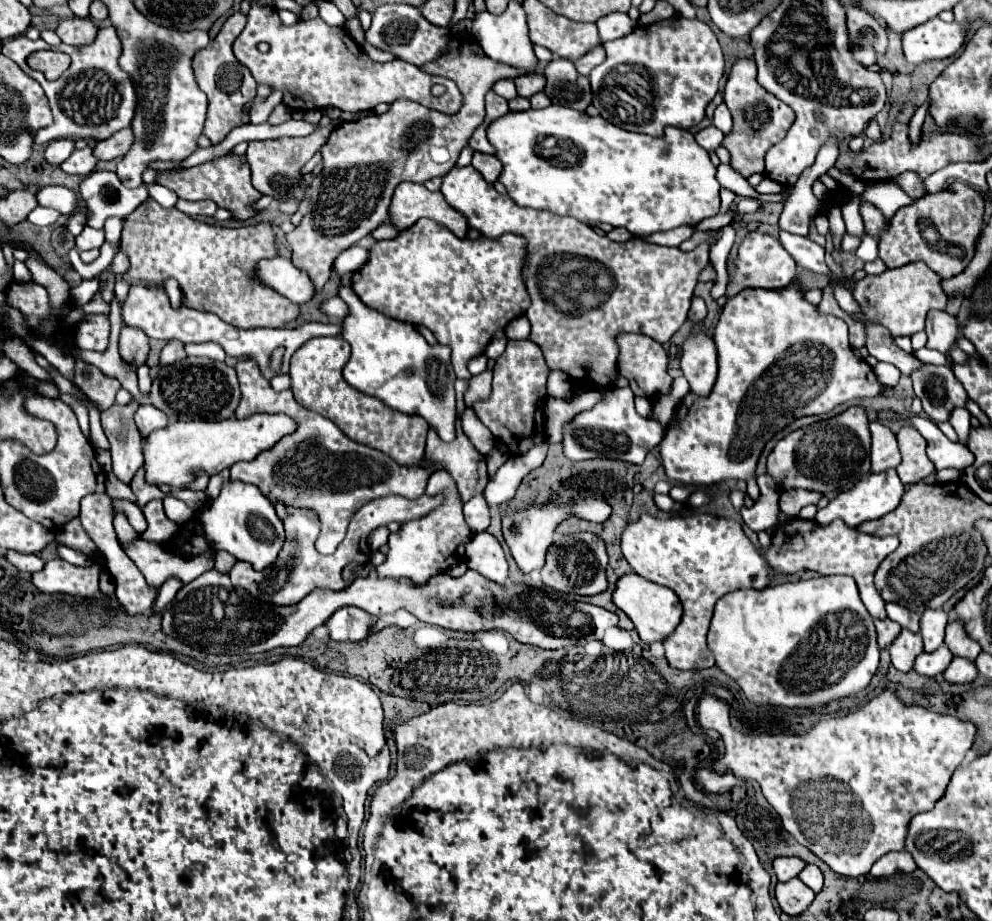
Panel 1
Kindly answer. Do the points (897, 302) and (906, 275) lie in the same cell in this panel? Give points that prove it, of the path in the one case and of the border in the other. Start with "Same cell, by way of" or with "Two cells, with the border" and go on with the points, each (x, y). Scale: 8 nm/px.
Same cell, by way of (904, 291)

